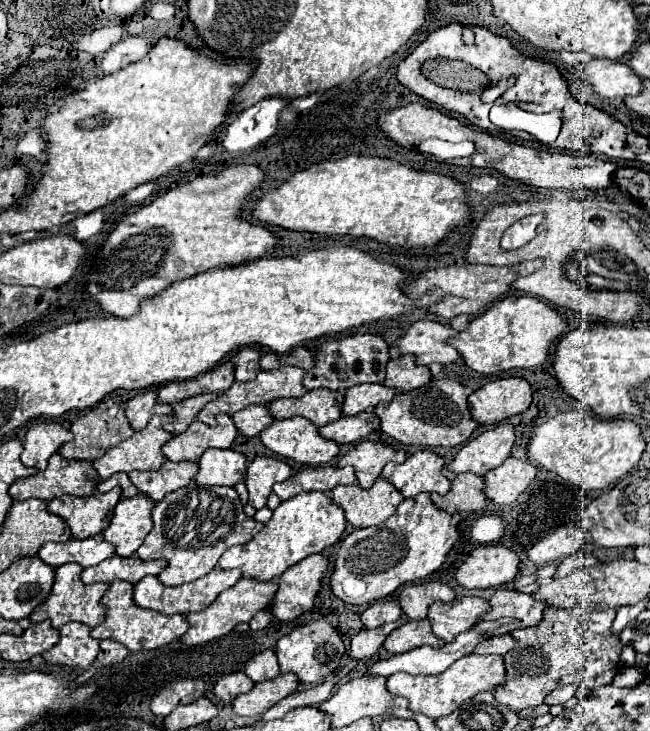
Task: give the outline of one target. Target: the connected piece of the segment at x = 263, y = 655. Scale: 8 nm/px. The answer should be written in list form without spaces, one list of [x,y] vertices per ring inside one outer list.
[[[263,650],[263,652],[255,654],[245,666],[247,666],[245,674],[253,682],[263,682],[263,680],[269,680],[269,678],[277,678],[277,674],[279,674],[277,656],[275,656],[273,650]]]

